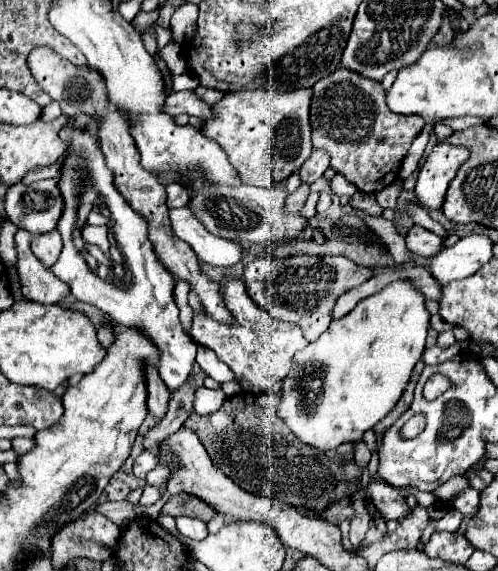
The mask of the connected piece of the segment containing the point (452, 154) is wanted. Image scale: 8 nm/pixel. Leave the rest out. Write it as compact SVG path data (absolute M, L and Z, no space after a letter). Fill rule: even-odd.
M438 144L418 172L416 198L428 210L442 210L448 184L456 176L460 164L468 158L468 148Z

